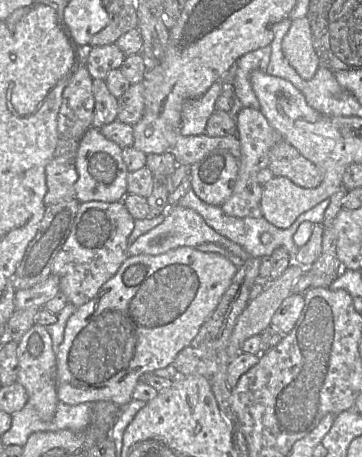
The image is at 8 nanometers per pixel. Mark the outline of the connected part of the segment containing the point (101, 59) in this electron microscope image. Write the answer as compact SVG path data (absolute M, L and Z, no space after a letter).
M116 45L87 47L85 65L93 79L105 80L108 72L119 69L126 55Z

